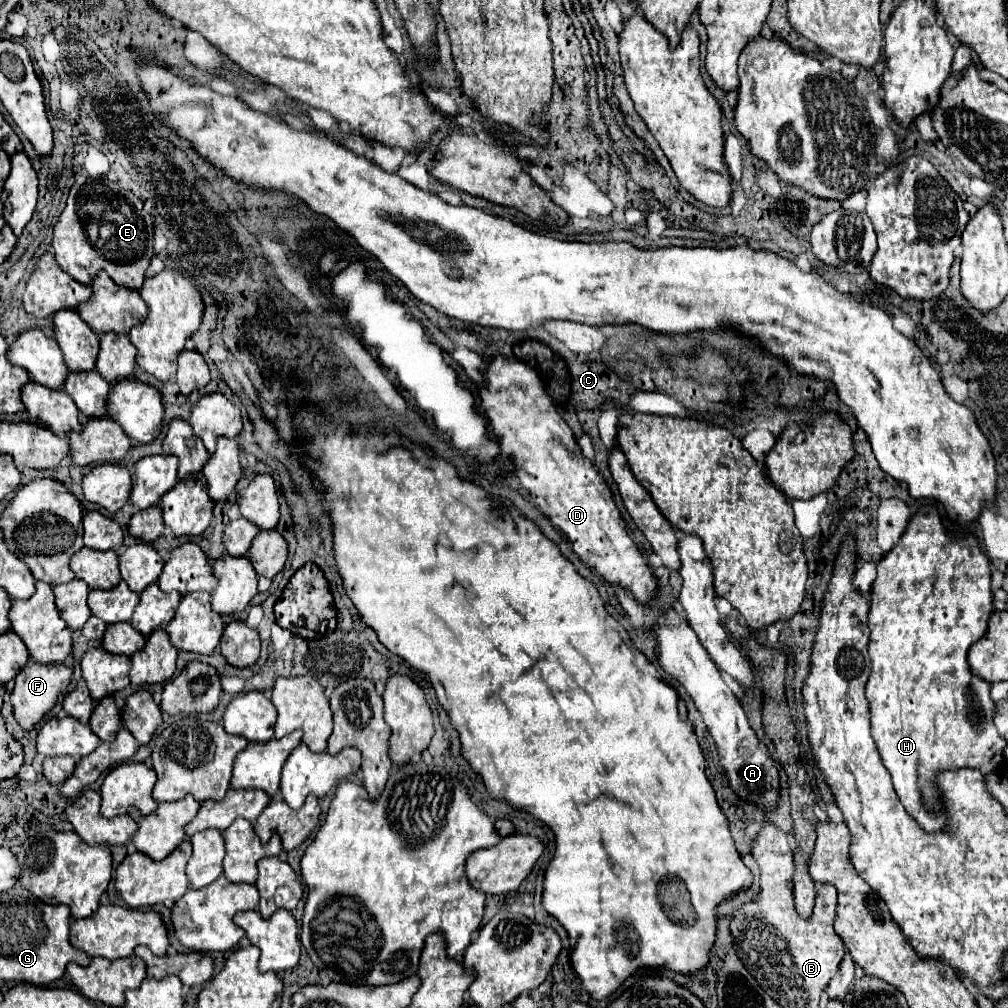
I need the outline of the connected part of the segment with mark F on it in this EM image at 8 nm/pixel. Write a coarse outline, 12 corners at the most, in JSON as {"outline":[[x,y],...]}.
{"outline":[[28,660],[10,692],[16,722],[32,730],[72,680],[66,664]]}

